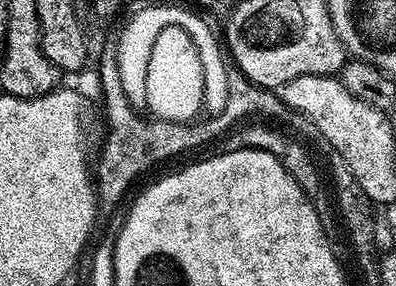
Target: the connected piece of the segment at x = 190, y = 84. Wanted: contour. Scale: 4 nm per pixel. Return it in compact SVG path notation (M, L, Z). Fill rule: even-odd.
M167 26L156 37L148 61L145 107L159 121L189 123L203 109L203 92L202 64L194 40L182 26Z

